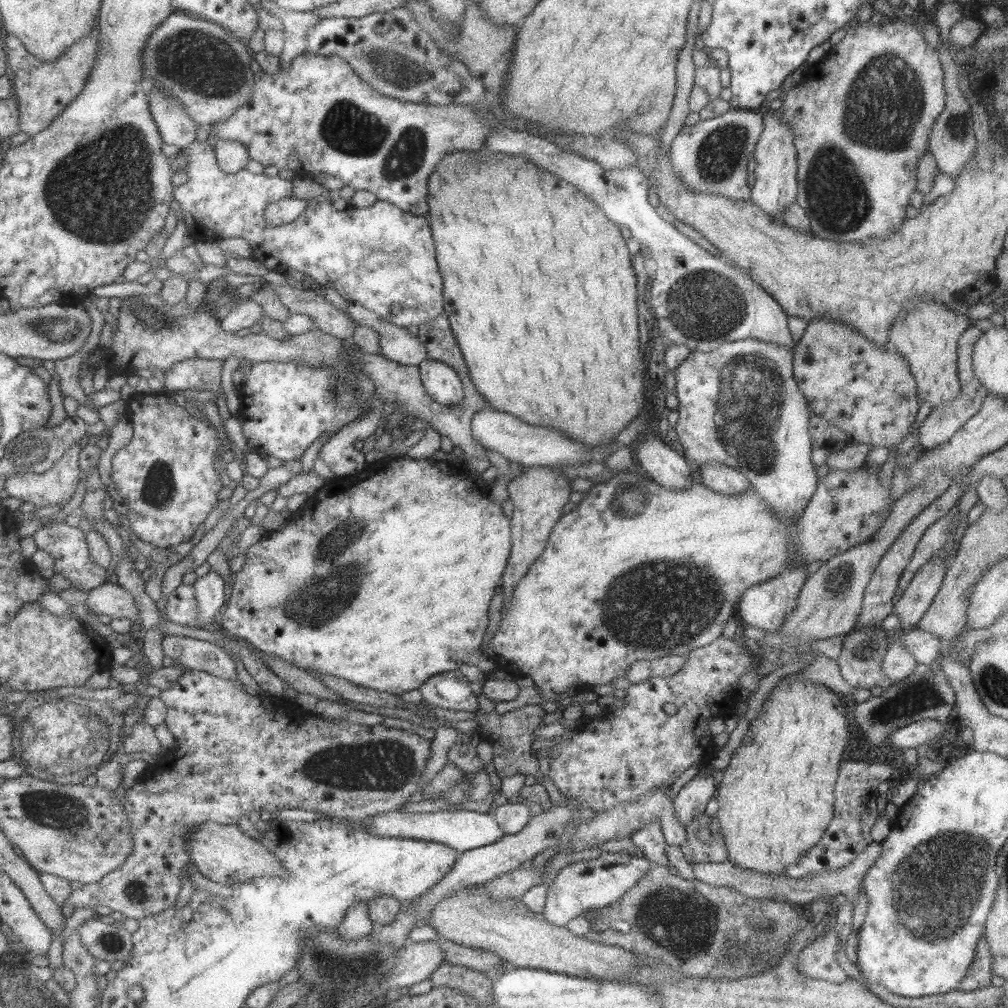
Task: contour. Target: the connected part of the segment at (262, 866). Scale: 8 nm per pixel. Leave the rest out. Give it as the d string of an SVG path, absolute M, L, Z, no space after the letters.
M205 822L195 826L187 838L189 855L198 870L218 884L233 886L259 876L285 876L287 868L260 841L246 835L234 824Z

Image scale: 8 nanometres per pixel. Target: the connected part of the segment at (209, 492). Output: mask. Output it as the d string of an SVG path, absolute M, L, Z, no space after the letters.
M152 393L152 394L141 394L134 395L128 400L127 404L128 415L130 417L130 422L132 422L133 427L133 438L130 444L125 448L122 448L113 457L112 462L112 482L116 486L116 490L122 494L124 502L128 505L127 519L131 522L131 530L143 541L152 543L157 547L162 547L163 549L177 546L181 542L188 541L194 532L202 528L202 524L208 514L216 508L218 501L218 492L223 488L217 469L214 468L214 457L216 453L220 451L220 440L218 440L218 430L216 426L210 422L210 420L200 420L196 416L192 416L185 407L178 406L174 398L169 393Z

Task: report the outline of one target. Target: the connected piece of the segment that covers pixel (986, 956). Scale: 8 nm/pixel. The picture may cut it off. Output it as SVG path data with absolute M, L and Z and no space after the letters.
M986 937L979 940L978 948L975 950L974 962L970 964L970 970L966 972L966 976L957 986L957 989L962 992L989 987L994 976L992 973L992 954L990 954L990 945L988 945Z

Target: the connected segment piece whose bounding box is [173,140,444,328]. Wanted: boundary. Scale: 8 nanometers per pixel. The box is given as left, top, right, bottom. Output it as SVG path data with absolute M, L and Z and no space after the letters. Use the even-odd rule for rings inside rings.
M208 140L192 141L180 151L187 156L189 177L182 186L175 187L173 197L179 202L183 220L195 241L243 238L252 247L252 258L268 270L281 273L298 270L302 274L308 274L321 287L337 289L342 298L361 304L386 322L400 328L420 327L444 311L444 279L438 268L435 242L427 216L405 212L395 204L381 200L366 208L349 206L340 212L332 205L332 200L320 200L315 197L307 199L304 212L294 222L280 227L270 226L264 218L264 210L269 204L292 197L292 180L285 180L279 175L272 177L265 173L254 173L246 167L235 173L225 173L219 167L213 145ZM393 304L400 304L402 313L392 315L390 307Z

